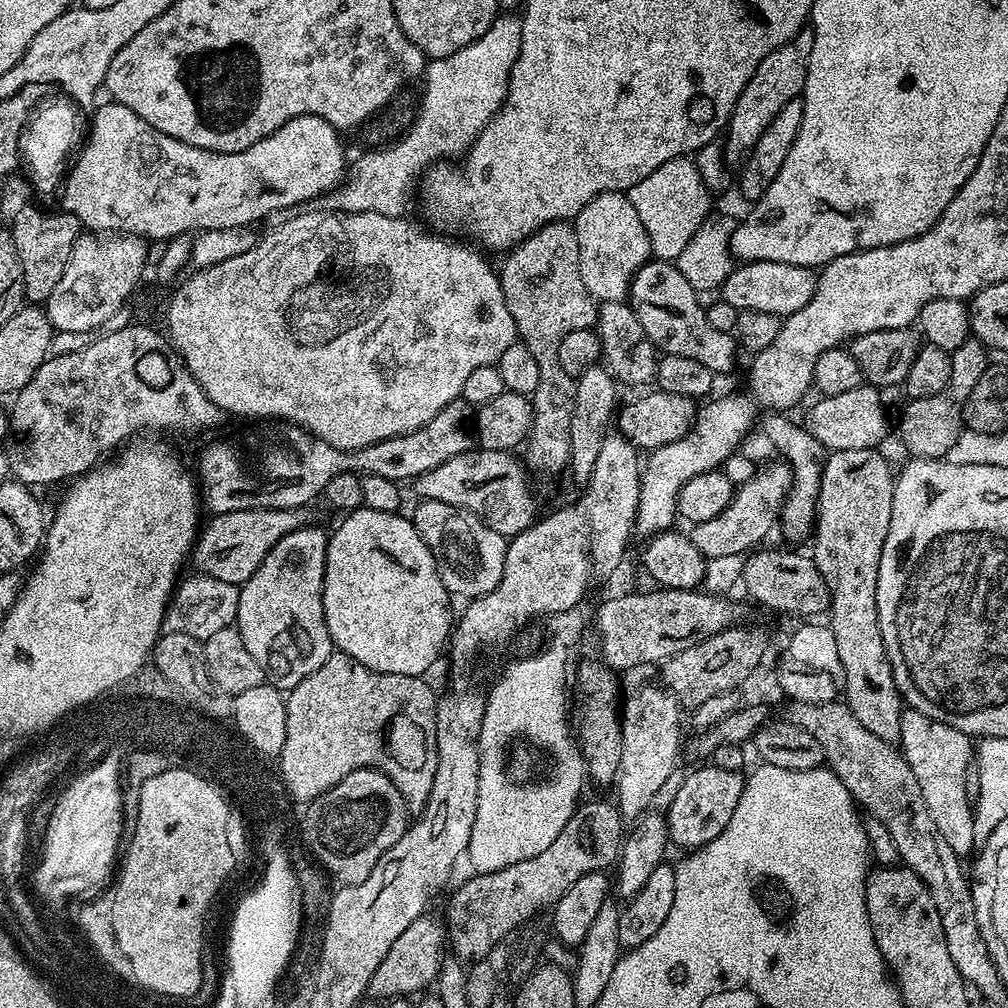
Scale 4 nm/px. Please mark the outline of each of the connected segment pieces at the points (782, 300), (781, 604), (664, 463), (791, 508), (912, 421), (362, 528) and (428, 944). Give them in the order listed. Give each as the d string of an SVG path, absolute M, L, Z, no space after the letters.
M749 260L731 269L718 289L718 296L727 304L736 305L739 310L762 310L766 314L783 318L802 310L802 306L814 298L816 277L817 273L810 268L786 262Z
M761 547L745 559L742 588L745 588L762 607L769 608L772 612L785 612L788 616L810 616L806 618L819 617L816 616L819 612L827 613L832 602L832 595L826 586L826 578L818 574L818 566L811 555L804 553L803 556L800 552L783 552L780 548L776 550L767 548Z
M720 396L717 400L709 399L708 405L699 409L696 422L692 426L692 431L687 432L678 442L670 442L666 446L658 446L647 453L642 464L640 473L640 497L638 498L638 508L636 510L637 533L644 535L644 538L651 538L658 532L667 532L673 527L672 519L677 519L678 513L676 503L678 494L690 478L698 474L717 471L723 465L724 460L737 451L740 443L748 436L748 431L752 428L752 423L756 420L756 404L748 396Z
M768 414L764 420L764 436L781 452L783 459L792 465L794 473L792 488L784 498L784 505L780 508L779 527L784 527L784 536L788 540L807 541L814 531L816 522L816 503L820 479L824 469L826 450L818 438L810 434L808 428L796 420L791 420L788 414Z
M969 338L950 355L950 382L946 382L946 387L930 398L908 400L900 416L900 440L909 452L907 455L917 460L943 460L947 457L964 428L966 398L970 398L970 390L974 390L978 378L982 378L990 366L989 349L975 338Z
M358 508L354 512L349 512L343 517L344 520L336 529L331 529L328 537L328 549L326 550L326 566L324 567L324 617L328 633L332 639L333 645L339 651L345 652L350 658L362 662L375 672L385 672L386 674L406 674L407 676L423 677L424 672L432 668L432 663L440 656L440 651L445 651L449 643L454 627L454 612L452 616L452 604L448 587L442 582L438 574L438 566L418 530L412 525L411 519L400 512L383 512L382 510L370 510L369 508Z
M425 914L419 916L402 934L394 941L394 946L386 950L386 958L378 962L378 970L370 978L370 986L367 995L377 996L385 1002L393 998L411 997L411 992L423 993L424 987L431 985L436 976L440 973L440 965L444 952L444 932L440 929L440 924L436 920L431 920L431 915Z

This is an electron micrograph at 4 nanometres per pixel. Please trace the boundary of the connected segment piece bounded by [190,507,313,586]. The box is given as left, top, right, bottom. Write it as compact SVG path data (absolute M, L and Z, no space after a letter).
M311 507L251 508L250 510L234 510L230 514L222 514L221 516L213 515L212 521L209 524L207 521L203 530L199 533L192 549L190 564L196 567L193 569L201 576L219 578L221 582L230 582L237 586L242 585L251 578L254 570L258 570L258 566L262 566L266 554L270 554L270 550L274 550L274 546L278 546L278 542L282 542L282 538L286 538L286 534L305 527L311 521L308 519L311 518L312 511Z

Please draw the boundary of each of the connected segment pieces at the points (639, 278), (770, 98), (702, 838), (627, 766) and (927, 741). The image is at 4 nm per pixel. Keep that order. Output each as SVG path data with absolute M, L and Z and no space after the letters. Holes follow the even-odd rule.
M655 258L649 259L647 264L643 264L636 271L632 285L628 287L628 300L638 314L638 322L642 322L642 330L646 330L650 342L656 345L661 353L678 354L682 358L691 358L693 362L702 362L702 366L706 366L706 370L714 374L728 372L736 364L738 341L732 332L714 330L714 326L710 326L705 305L703 303L700 305L696 298L698 291L686 282L686 278L676 268L675 263Z
M805 26L788 44L783 44L766 56L755 68L750 82L742 90L732 108L731 118L725 125L722 138L724 159L727 165L741 163L751 152L762 130L788 101L797 99L804 91L809 68L810 50L814 46L811 27Z
M710 762L693 768L696 769L685 775L673 801L666 806L669 841L675 847L677 844L678 847L684 848L683 850L701 848L703 844L718 838L722 830L726 830L726 825L738 806L738 798L742 798L746 779L743 771L727 772ZM704 766L705 768L700 768Z
M658 684L657 686L644 686L629 698L627 695L623 701L621 707L622 753L619 759L619 769L616 772L614 789L616 788L617 808L626 824L635 823L653 805L658 790L677 767L676 760L680 758L682 750L680 712L682 713L682 706L676 696Z
M909 708L903 709L900 713L899 734L899 747L918 780L918 788L922 791L922 798L926 802L931 821L938 827L939 834L945 839L950 850L953 850L956 856L966 858L972 850L975 851L978 842L975 836L972 799L967 796L965 786L966 766L974 760L974 744L971 737L962 731L954 730L952 726L938 722L937 719L927 718L926 714L920 711Z

